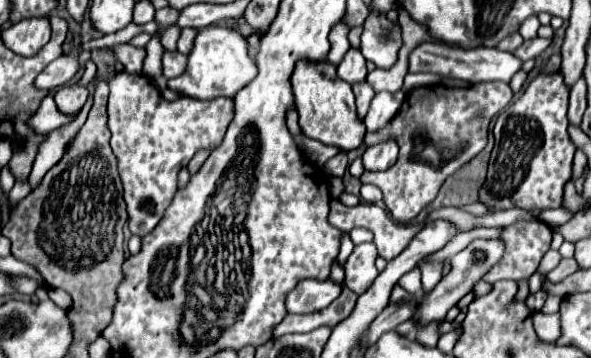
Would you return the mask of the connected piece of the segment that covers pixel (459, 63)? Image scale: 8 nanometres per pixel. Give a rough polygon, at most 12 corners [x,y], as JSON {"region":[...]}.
{"region":[[431,42],[409,54],[409,72],[467,82],[511,82],[523,62],[497,48]]}

